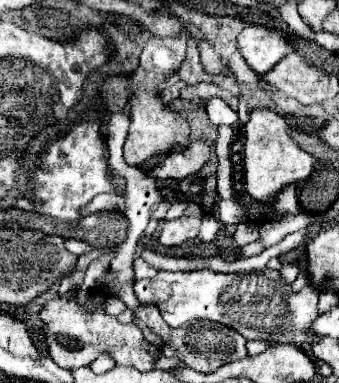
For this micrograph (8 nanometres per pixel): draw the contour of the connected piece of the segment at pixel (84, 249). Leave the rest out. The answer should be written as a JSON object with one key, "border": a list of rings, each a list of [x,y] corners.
{"border":[[[66,238],[66,248],[68,248],[70,252],[78,254],[78,256],[92,252],[92,248],[90,248],[88,244],[84,244],[84,242],[80,242],[80,240],[74,240],[74,238]]]}

